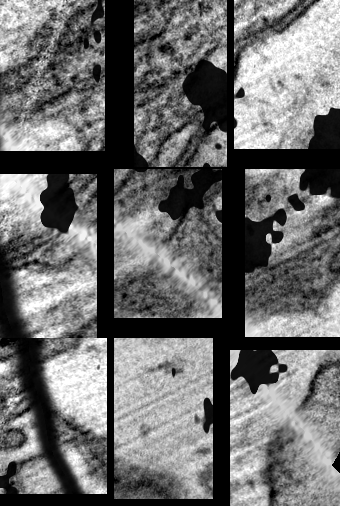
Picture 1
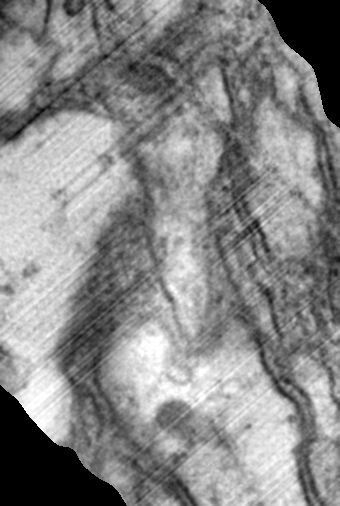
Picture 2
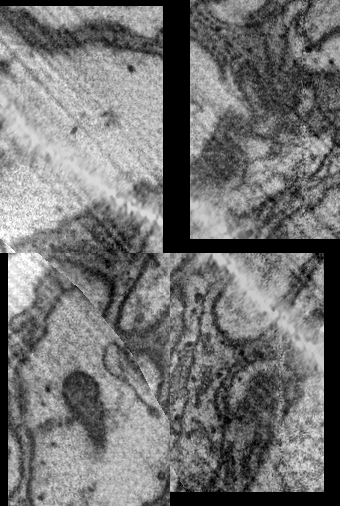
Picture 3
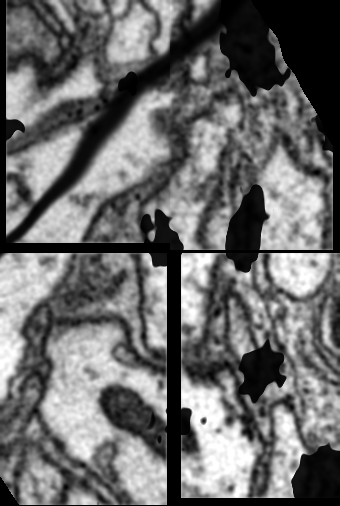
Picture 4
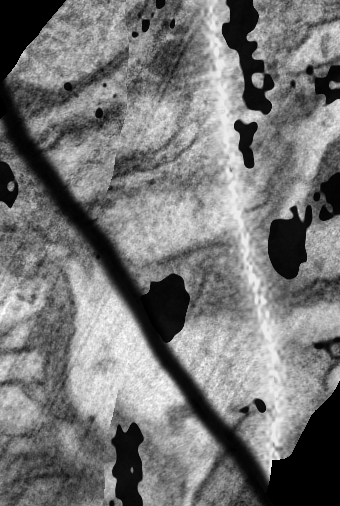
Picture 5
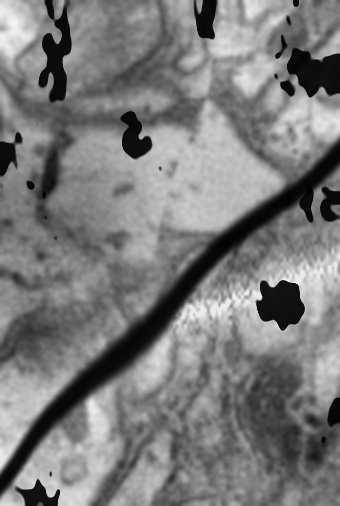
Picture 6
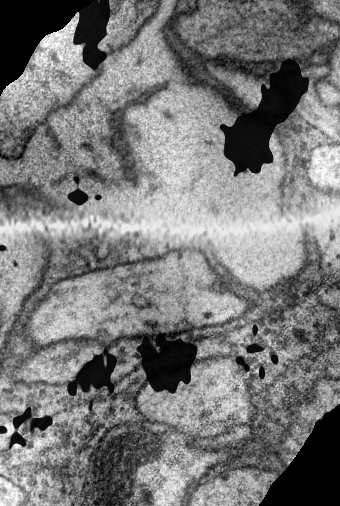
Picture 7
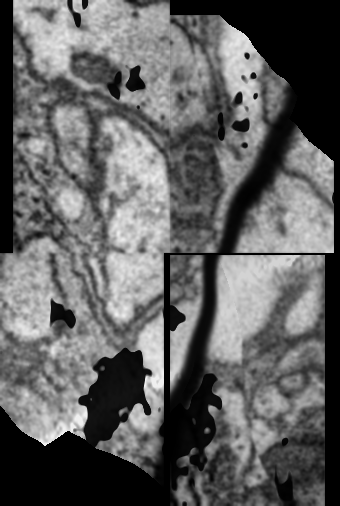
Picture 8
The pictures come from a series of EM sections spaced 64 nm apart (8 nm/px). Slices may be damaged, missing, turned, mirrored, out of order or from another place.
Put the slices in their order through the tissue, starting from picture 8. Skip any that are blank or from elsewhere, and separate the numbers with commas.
8, 7, 6, 5, 4, 3, 2, 1

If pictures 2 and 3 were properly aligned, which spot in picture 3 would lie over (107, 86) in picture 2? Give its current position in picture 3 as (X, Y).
(249, 58)

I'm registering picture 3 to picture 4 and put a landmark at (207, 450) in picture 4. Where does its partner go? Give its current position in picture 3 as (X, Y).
(113, 472)

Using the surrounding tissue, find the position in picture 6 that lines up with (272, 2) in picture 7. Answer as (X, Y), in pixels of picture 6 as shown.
(78, 24)

